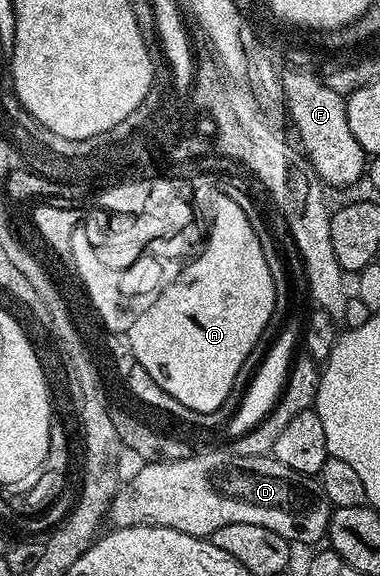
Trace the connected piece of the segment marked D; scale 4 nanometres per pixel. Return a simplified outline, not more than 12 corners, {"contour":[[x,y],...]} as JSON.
{"contour":[[267,456],[147,462],[112,527],[251,522],[320,545],[320,479]]}

